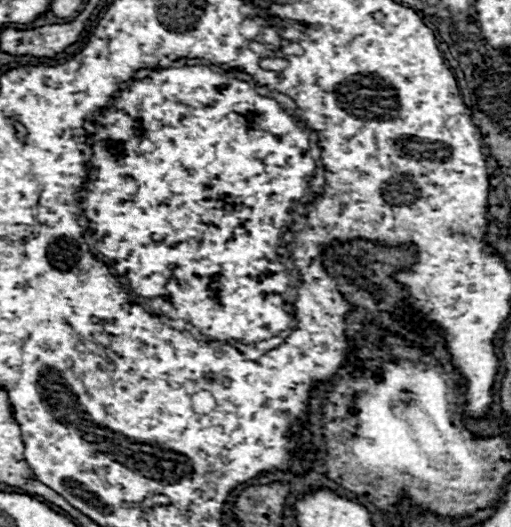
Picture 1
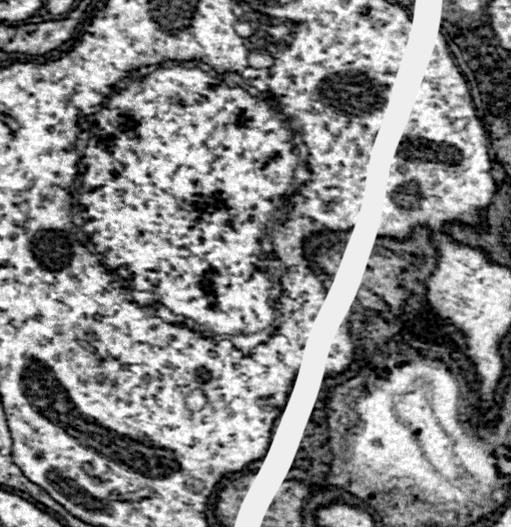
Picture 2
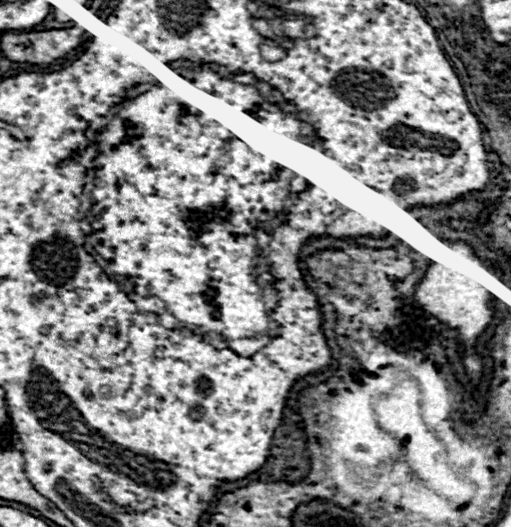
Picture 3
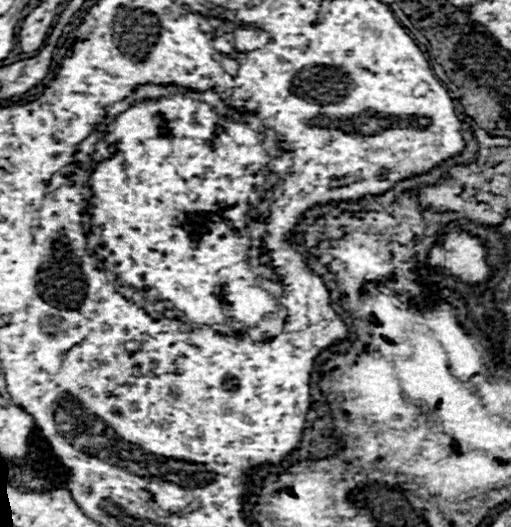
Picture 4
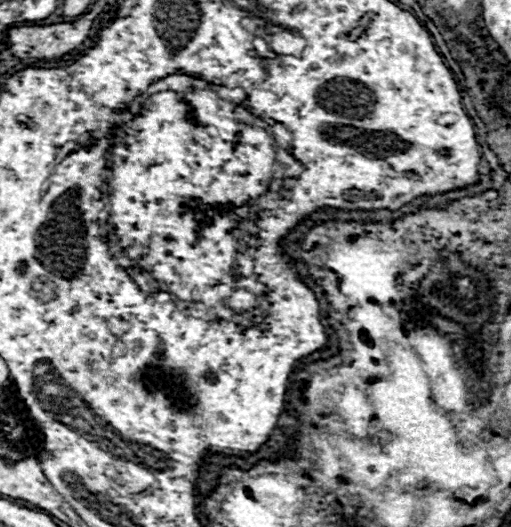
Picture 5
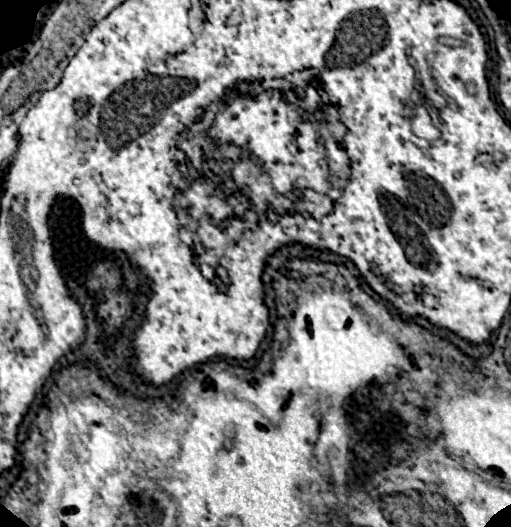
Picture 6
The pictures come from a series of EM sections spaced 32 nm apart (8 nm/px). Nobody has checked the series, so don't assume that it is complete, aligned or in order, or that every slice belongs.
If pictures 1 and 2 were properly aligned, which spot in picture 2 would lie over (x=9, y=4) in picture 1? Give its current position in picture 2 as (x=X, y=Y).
(x=0, y=1)

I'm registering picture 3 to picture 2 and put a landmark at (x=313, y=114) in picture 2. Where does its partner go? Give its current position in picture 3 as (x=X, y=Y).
(x=332, y=107)

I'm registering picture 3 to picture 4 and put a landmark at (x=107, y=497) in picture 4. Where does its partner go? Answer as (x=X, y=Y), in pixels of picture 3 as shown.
(x=63, y=477)

